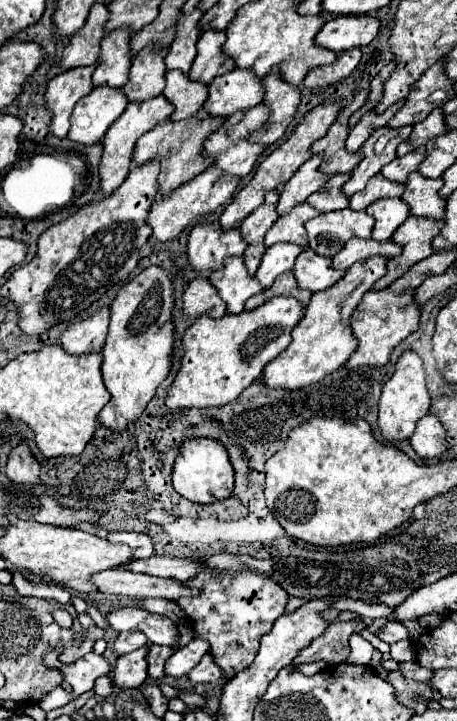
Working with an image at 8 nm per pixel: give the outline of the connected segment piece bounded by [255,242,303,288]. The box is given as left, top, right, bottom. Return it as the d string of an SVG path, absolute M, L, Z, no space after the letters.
M275 244L271 248L267 248L263 260L261 260L261 266L257 270L257 280L261 282L263 288L269 288L275 278L287 270L293 268L295 264L295 258L303 252L303 248L299 248L299 244Z

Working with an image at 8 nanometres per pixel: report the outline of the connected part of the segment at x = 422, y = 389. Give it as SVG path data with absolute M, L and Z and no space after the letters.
M405 350L395 364L393 376L387 380L383 386L381 398L379 398L379 428L385 440L395 442L395 440L407 440L415 432L415 424L429 414L429 392L425 386L425 370L423 370L423 360L419 358L417 352Z

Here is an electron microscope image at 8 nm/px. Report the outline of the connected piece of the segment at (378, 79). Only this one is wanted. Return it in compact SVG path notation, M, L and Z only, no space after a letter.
M395 62L383 66L381 72L371 80L371 94L369 94L367 102L365 102L365 104L363 104L353 116L351 116L351 120L349 120L349 126L351 126L351 128L361 120L361 116L363 116L365 112L369 112L369 110L373 110L373 108L377 106L377 102L381 100L381 94L383 94L383 84L385 84L385 80L389 78L389 74L391 74L393 70L395 70Z

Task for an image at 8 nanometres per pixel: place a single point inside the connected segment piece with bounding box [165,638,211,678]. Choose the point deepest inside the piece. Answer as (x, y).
(188, 657)

